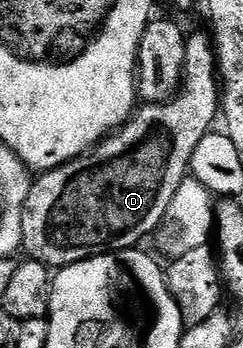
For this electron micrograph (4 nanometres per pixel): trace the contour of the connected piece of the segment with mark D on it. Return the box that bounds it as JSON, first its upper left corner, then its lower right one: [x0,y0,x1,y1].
[20,30,222,268]

